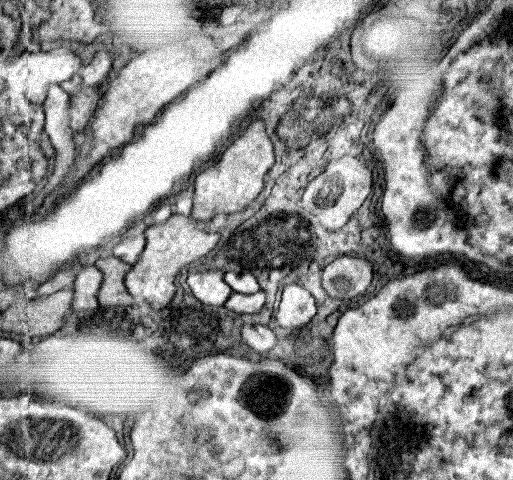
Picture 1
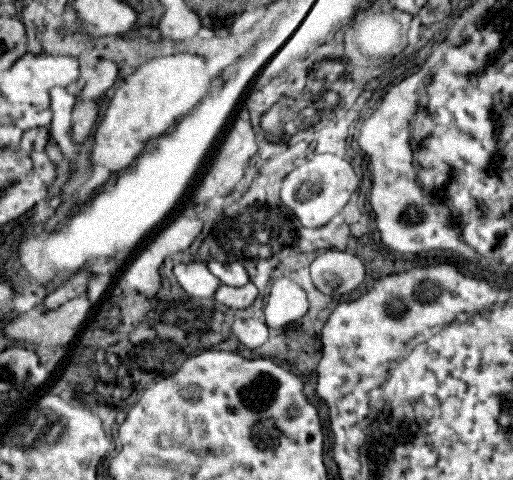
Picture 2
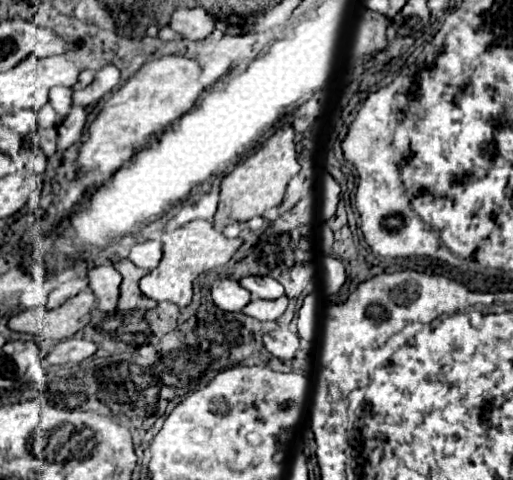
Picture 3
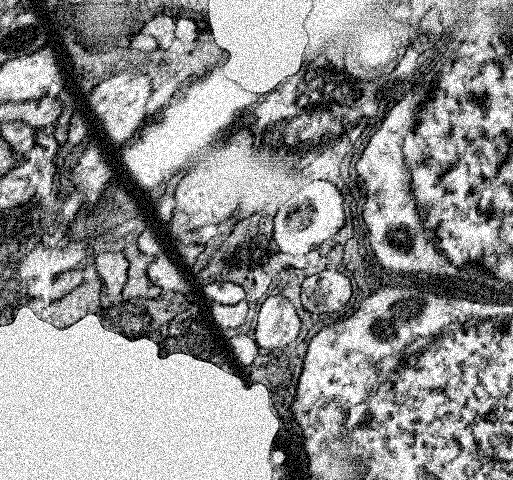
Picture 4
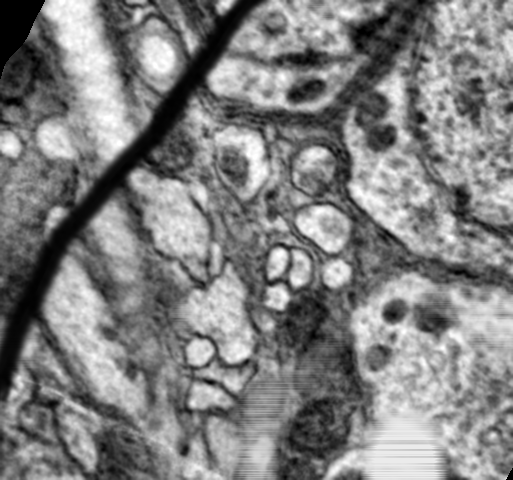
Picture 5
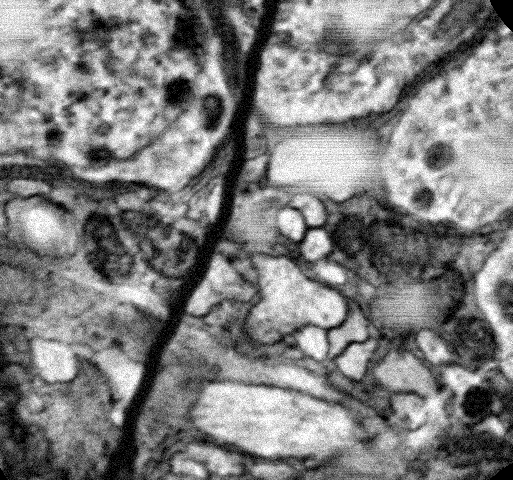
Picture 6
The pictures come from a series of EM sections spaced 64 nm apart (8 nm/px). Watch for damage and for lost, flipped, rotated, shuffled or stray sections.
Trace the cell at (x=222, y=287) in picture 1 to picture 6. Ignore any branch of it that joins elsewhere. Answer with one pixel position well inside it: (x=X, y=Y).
(x=318, y=244)

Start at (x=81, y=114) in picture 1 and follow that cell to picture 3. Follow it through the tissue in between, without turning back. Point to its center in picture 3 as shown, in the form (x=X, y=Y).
(x=69, y=132)

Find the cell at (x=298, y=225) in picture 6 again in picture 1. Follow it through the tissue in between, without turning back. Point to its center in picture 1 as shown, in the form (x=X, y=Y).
(x=240, y=282)

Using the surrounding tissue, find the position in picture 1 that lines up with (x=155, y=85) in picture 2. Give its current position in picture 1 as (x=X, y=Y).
(x=144, y=77)

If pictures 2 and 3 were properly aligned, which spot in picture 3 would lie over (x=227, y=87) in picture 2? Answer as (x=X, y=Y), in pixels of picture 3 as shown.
(x=236, y=81)

